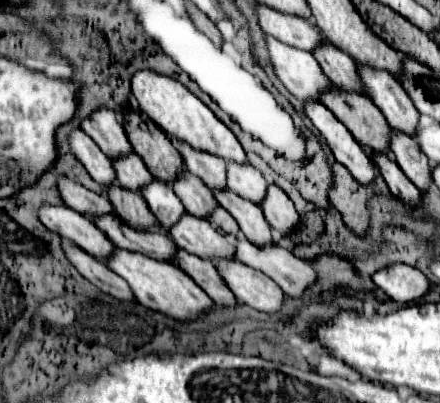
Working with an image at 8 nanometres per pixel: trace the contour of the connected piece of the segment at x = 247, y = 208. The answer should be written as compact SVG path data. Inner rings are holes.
M214 189L214 197L216 201L236 219L240 231L246 235L246 239L250 239L252 243L258 245L270 245L272 243L272 235L270 235L270 225L266 223L262 209L258 205L254 205L248 199L242 199L238 193L234 193L232 189Z

